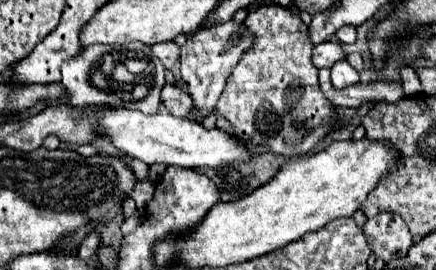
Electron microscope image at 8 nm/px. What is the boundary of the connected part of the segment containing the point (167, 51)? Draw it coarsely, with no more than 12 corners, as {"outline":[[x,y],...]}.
{"outline":[[175,42],[151,46],[155,56],[167,70],[179,60],[179,46]]}

